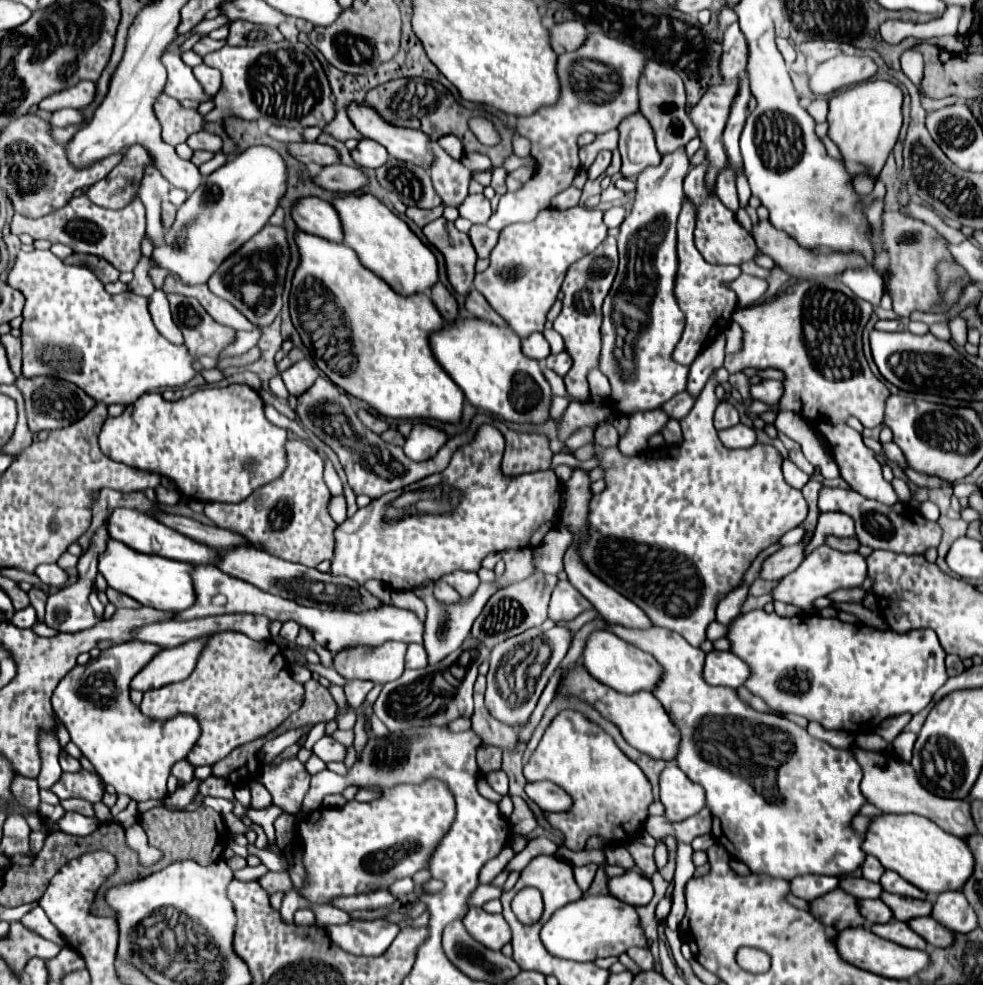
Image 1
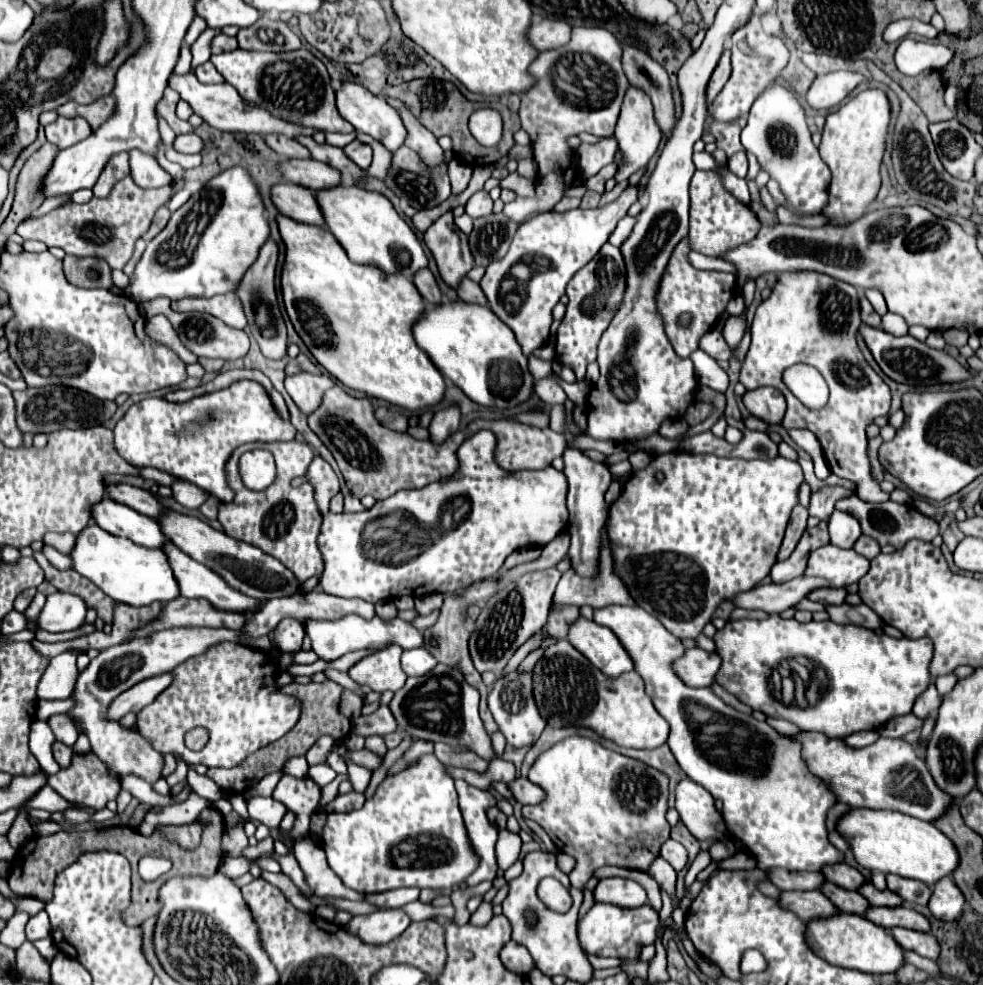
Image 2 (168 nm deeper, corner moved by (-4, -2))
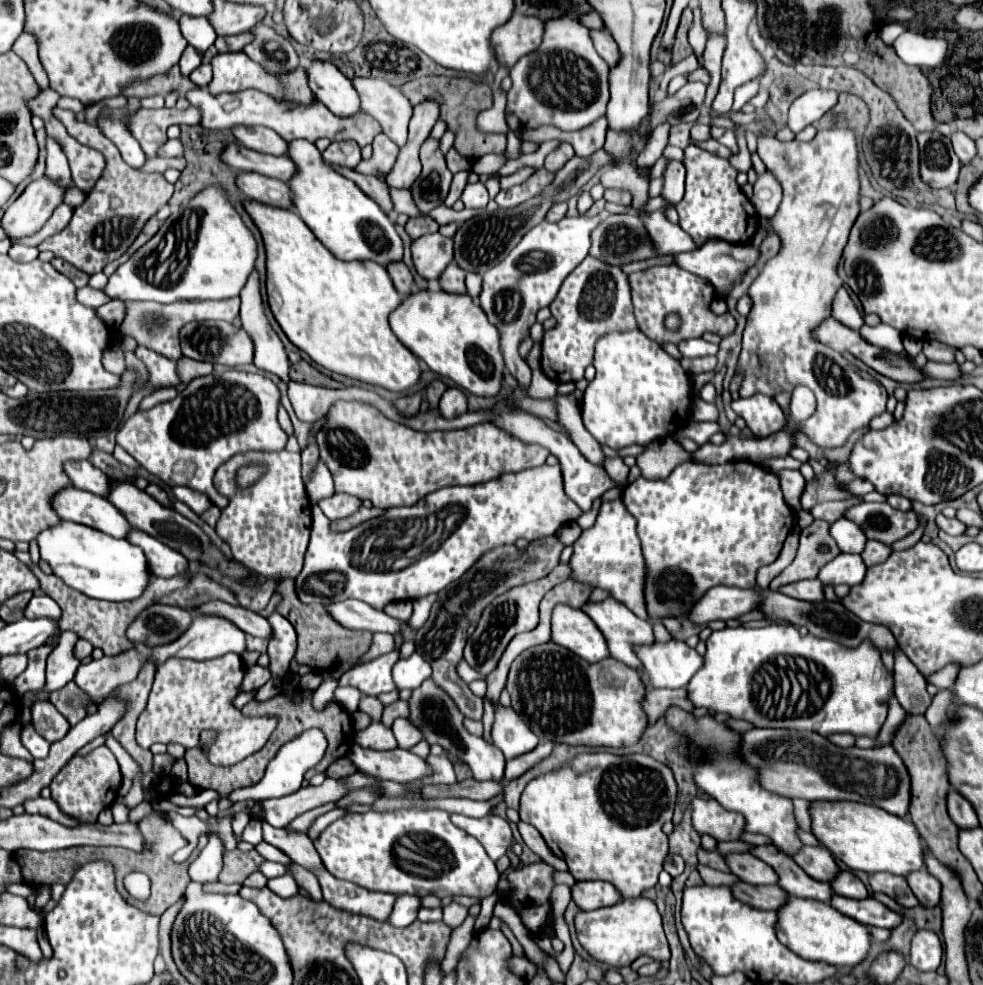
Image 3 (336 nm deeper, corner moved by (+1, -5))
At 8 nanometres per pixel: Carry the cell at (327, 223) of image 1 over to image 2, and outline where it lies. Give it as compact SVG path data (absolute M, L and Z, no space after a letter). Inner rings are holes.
M281 182L271 188L271 200L283 216L291 216L293 220L305 224L325 226L315 194L309 188L291 182Z

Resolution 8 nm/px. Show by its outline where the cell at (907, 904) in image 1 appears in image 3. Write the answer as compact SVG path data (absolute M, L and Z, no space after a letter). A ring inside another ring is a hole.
M840 871L830 885L832 885L836 895L844 895L844 897L850 897L850 899L866 899L866 897L870 897L864 883L852 871Z

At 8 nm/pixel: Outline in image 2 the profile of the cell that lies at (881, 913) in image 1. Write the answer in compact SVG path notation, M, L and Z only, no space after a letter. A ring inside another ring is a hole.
M825 882L821 884L821 892L825 896L829 896L829 900L833 900L833 904L841 910L841 912L849 912L849 914L863 914L867 910L867 900L855 892L855 890L845 890L837 884Z

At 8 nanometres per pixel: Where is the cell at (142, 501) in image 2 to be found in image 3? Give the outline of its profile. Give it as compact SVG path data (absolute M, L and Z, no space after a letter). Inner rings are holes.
M70 461L64 463L64 469L76 489L90 491L100 497L108 497L112 489L112 479L96 469L90 461Z

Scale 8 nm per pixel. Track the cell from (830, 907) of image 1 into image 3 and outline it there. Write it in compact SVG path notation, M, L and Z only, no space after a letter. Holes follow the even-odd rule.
M744 881L736 883L732 891L740 901L750 903L752 907L764 911L780 911L780 907L784 907L784 903L788 903L790 897L778 885L748 885Z

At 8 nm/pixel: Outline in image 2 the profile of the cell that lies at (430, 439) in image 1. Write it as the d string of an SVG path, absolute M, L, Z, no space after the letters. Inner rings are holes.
M449 406L443 408L439 412L435 412L433 420L431 420L431 440L433 442L443 442L447 436L451 436L453 432L459 430L459 406Z

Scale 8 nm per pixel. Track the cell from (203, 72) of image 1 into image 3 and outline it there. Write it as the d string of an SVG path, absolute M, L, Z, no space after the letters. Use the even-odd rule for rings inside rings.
M202 63L198 69L190 73L190 81L196 83L198 87L206 87L212 81L212 67L208 63Z

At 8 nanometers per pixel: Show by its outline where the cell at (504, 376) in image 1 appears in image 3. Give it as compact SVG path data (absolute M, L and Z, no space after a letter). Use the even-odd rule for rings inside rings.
M418 291L390 313L390 327L434 373L452 379L460 389L476 397L496 397L500 393L506 371L500 351L500 333L470 295Z

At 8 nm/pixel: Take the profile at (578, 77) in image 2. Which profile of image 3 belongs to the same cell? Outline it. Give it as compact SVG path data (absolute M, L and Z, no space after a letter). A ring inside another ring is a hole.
M568 17L550 19L542 45L532 55L524 55L510 71L512 89L506 113L516 115L526 129L552 125L562 131L580 131L606 115L608 75L610 67L596 53L588 27Z

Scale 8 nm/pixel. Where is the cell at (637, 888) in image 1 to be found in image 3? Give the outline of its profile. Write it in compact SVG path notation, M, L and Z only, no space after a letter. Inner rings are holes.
M578 881L572 887L572 899L582 911L612 907L624 901L622 893L612 883L606 881Z

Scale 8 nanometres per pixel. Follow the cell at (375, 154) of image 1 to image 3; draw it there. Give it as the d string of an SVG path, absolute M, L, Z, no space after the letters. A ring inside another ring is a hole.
M338 141L332 143L324 153L322 153L326 163L338 163L342 167L356 167L362 161L362 149L358 143L352 141Z

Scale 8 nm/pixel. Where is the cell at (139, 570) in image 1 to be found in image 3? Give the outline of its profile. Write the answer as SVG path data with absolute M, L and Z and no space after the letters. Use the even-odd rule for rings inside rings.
M64 521L50 527L38 535L40 557L46 559L54 571L68 587L106 601L132 601L138 599L154 577L148 567L148 559L140 547L128 543L126 539L116 539L96 531L92 527Z

